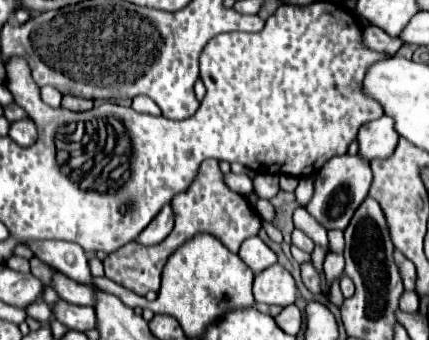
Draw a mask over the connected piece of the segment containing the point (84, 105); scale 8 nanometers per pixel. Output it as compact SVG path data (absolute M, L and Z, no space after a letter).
M63 96L61 106L67 108L67 110L83 112L83 110L91 110L93 108L93 102L91 100L85 100L85 98L77 98L77 96Z

